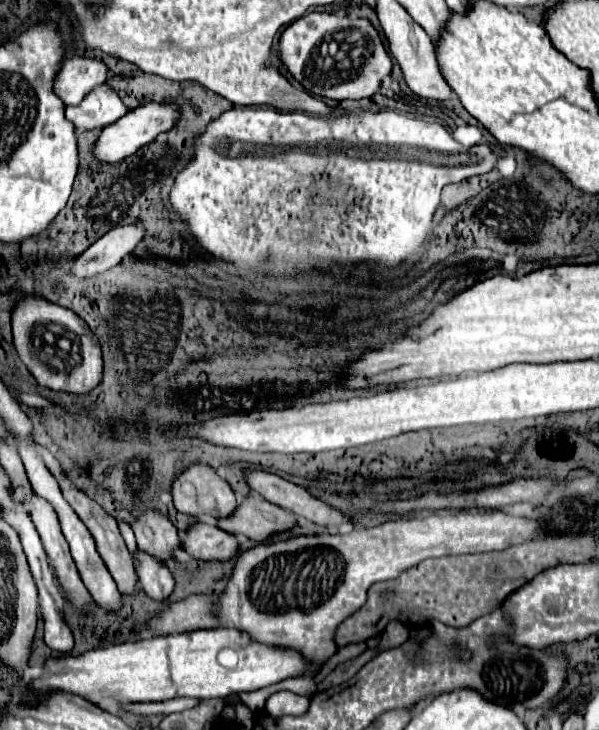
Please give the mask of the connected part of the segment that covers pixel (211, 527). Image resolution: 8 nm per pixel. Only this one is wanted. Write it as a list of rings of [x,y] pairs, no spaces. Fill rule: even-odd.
[[[197,522],[187,530],[181,540],[181,548],[197,560],[231,560],[239,552],[239,542],[233,534],[227,534],[215,524]]]

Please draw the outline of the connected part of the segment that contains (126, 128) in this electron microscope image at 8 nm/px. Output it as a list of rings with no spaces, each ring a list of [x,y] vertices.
[[[143,104],[137,106],[135,110],[129,110],[123,118],[119,118],[117,122],[113,122],[111,126],[105,126],[97,144],[95,144],[95,158],[99,162],[109,162],[115,164],[131,154],[135,154],[141,146],[145,146],[147,142],[153,142],[161,132],[169,132],[175,122],[179,120],[179,108],[175,108],[175,104]]]

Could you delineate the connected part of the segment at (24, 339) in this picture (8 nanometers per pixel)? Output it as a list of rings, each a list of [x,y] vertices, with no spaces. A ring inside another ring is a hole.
[[[31,294],[21,298],[13,306],[11,326],[19,358],[41,386],[81,394],[95,388],[101,380],[101,348],[93,340],[95,334],[85,326],[85,322],[75,312],[49,300],[43,300],[43,296]]]

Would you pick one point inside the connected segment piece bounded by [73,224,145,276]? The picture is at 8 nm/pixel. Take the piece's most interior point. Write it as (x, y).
(109, 250)

